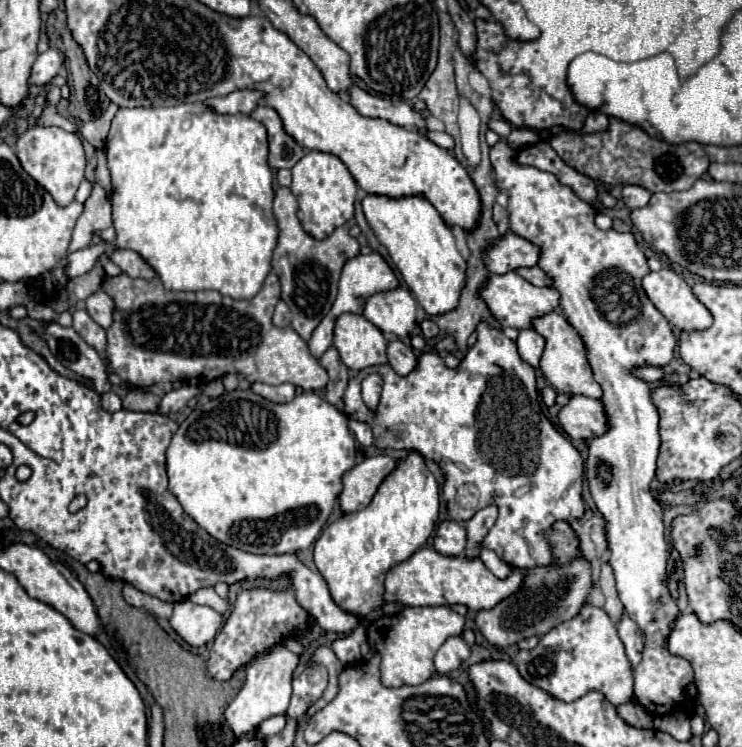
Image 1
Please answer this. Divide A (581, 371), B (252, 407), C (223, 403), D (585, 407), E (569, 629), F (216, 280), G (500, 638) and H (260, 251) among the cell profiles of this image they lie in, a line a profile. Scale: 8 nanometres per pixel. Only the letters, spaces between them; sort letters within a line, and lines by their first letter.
A
B C
D
E
F H
G

